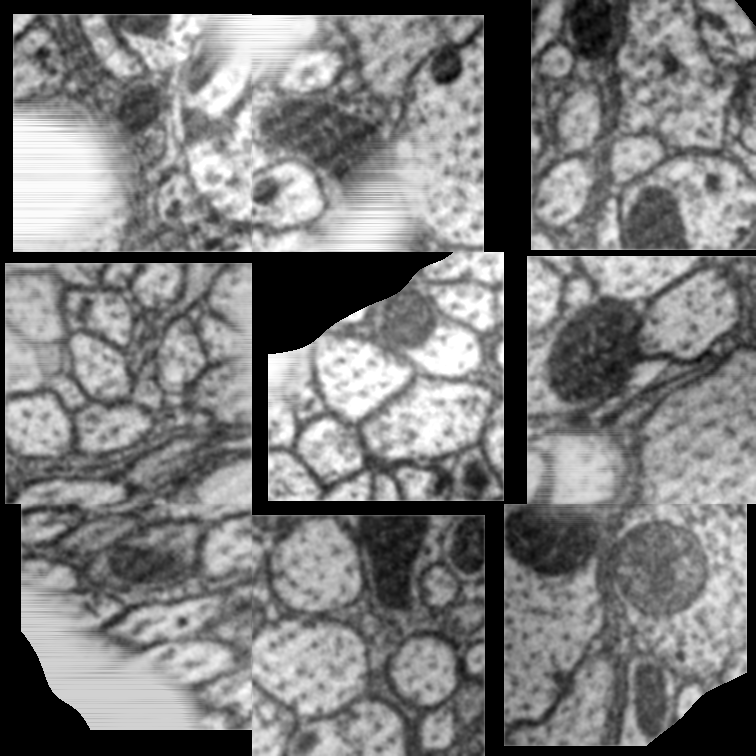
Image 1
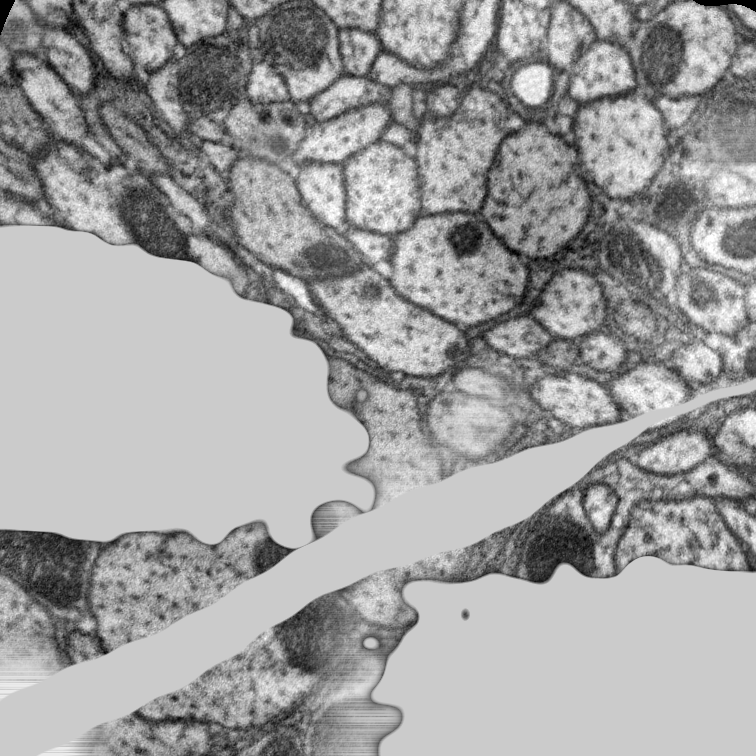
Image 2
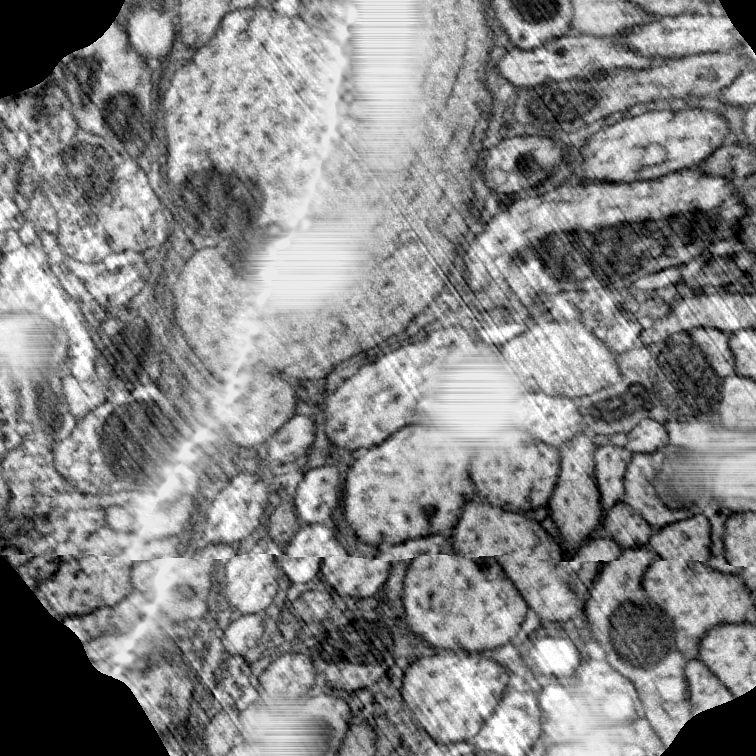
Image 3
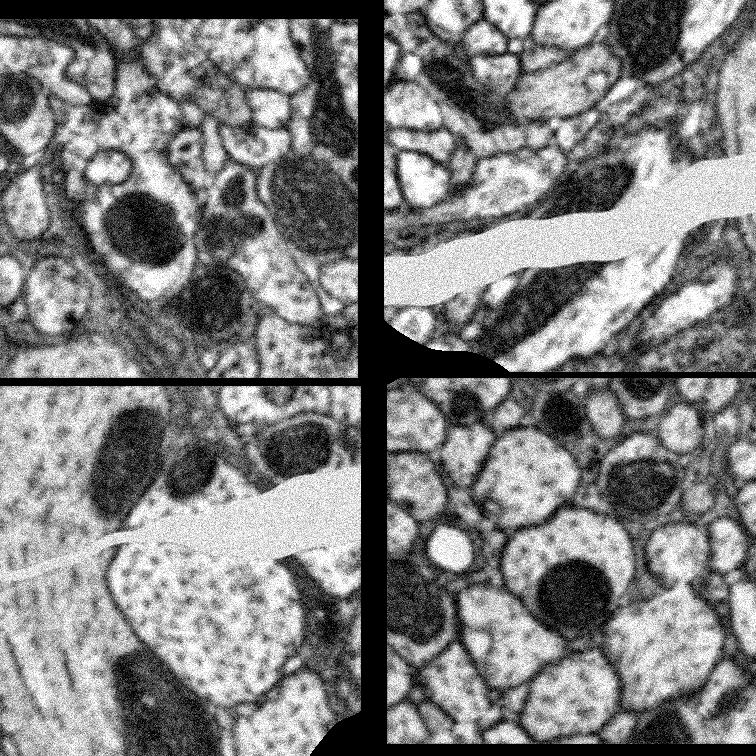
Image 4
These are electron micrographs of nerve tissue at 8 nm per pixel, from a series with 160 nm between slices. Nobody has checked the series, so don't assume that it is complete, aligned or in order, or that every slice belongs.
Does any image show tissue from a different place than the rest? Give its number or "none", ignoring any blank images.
none

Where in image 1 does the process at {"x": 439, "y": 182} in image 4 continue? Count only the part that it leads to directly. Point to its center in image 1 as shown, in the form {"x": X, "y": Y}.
{"x": 36, "y": 426}

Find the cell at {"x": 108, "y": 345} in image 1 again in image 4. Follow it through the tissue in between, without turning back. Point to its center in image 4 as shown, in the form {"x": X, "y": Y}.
{"x": 483, "y": 39}

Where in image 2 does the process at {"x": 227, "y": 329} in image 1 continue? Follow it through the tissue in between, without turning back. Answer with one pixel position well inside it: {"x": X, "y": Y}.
{"x": 321, "y": 184}

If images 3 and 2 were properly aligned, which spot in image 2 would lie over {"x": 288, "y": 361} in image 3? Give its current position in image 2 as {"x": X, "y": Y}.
{"x": 399, "y": 416}

